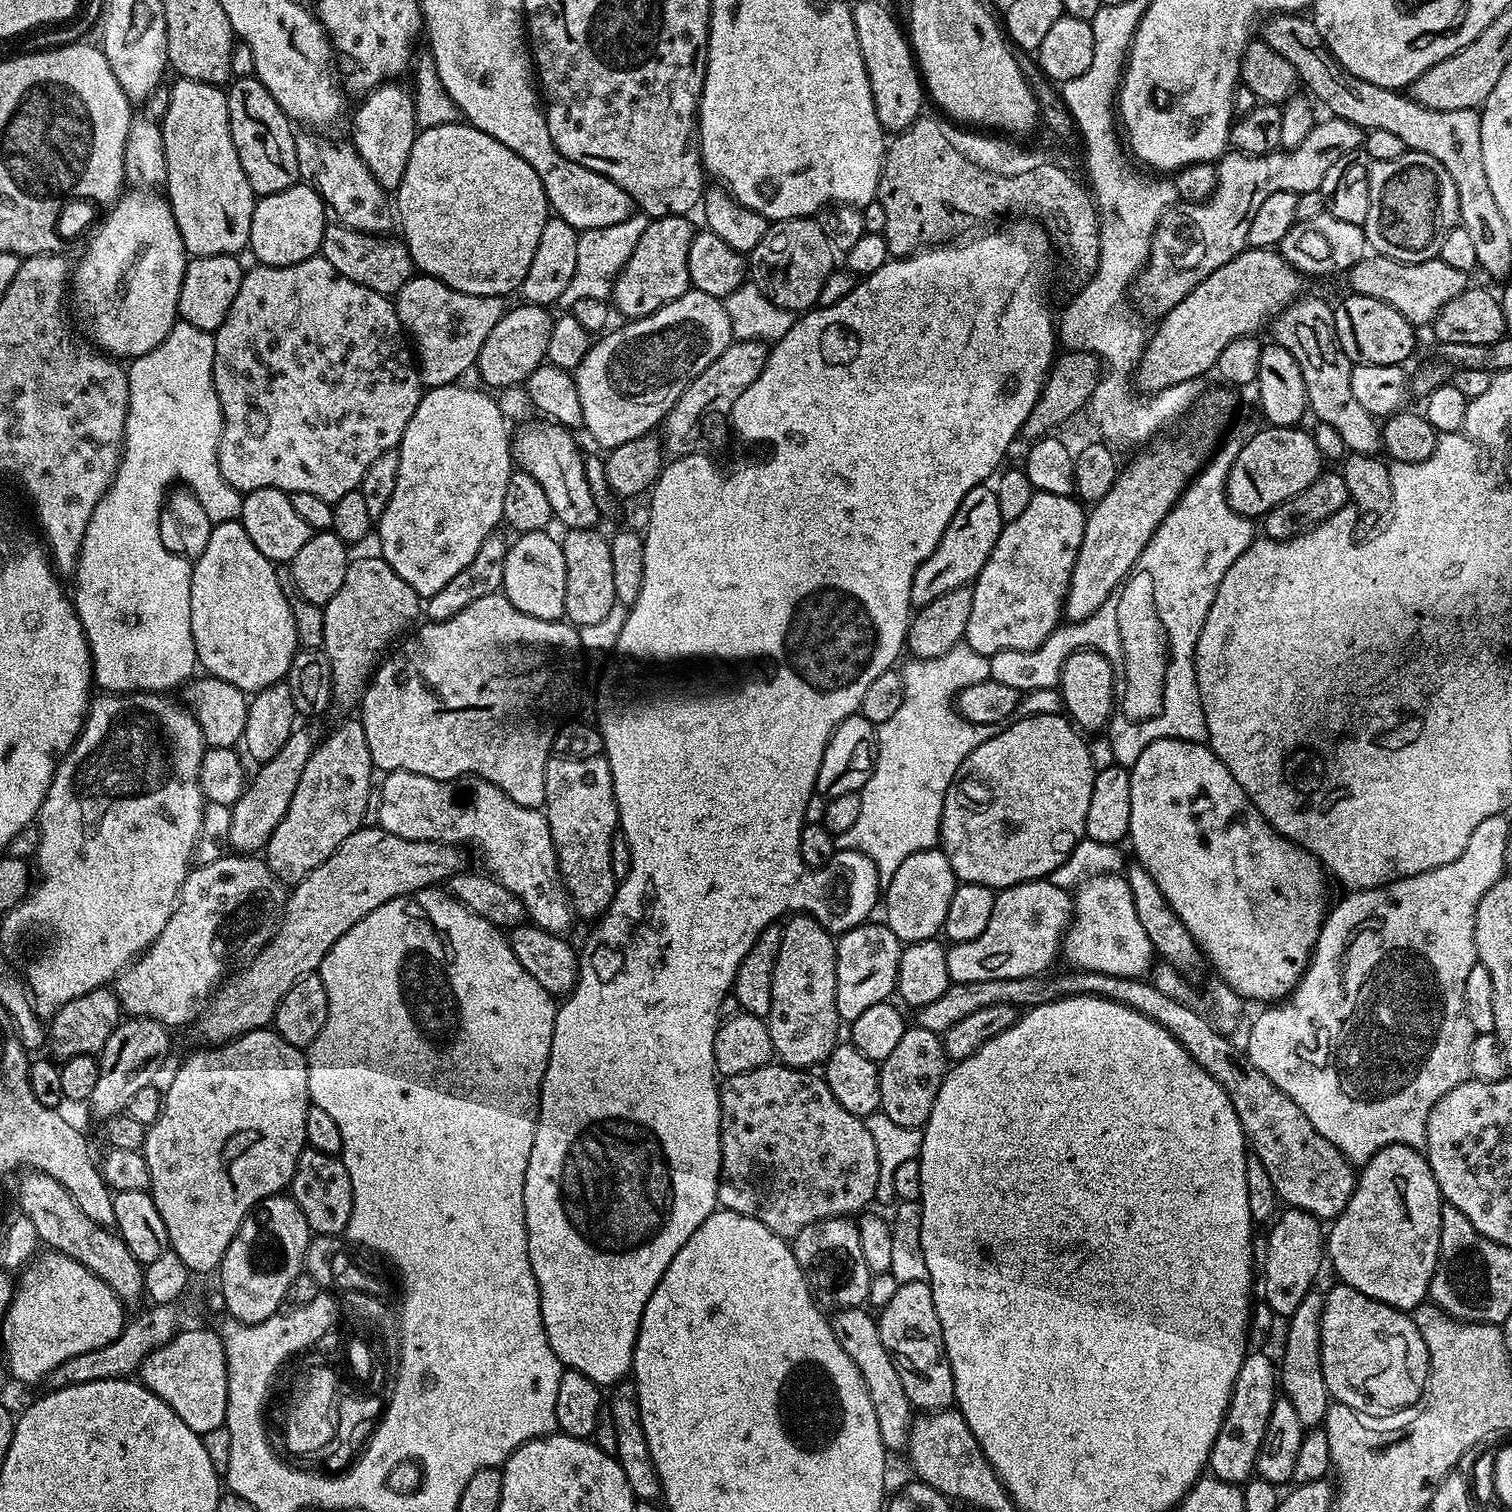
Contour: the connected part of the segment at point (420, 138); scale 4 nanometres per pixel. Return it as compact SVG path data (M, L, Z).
M467 122L434 126L417 131L416 141L410 150L410 158L406 162L406 174L402 174L402 182L394 192L394 212L398 217L398 228L404 231L402 240L408 253L412 255L412 263L423 275L433 276L436 280L441 280L443 284L462 294L503 296L505 298L511 297L511 292L513 295L526 278L526 274L530 270L530 262L534 262L534 250L538 250L538 238L542 235L542 226L546 226L550 215L548 195L534 166L530 166L530 162L518 158L518 154L514 154L514 150L510 150L502 142L490 138L490 134L472 127Z

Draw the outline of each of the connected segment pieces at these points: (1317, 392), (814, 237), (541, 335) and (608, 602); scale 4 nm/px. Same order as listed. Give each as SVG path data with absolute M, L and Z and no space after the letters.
M1301 295L1292 301L1279 316L1271 321L1271 339L1277 344L1286 346L1290 354L1298 361L1298 366L1302 366L1302 382L1306 382L1306 394L1308 395L1308 407L1311 415L1316 415L1315 419L1326 426L1334 426L1338 430L1338 435L1342 437L1345 449L1348 452L1357 452L1367 456L1375 456L1381 451L1381 425L1377 417L1371 416L1360 403L1358 398L1354 398L1354 390L1350 390L1350 374L1352 373L1352 359L1344 353L1342 346L1338 342L1336 333L1336 314L1333 305L1327 304L1324 300L1319 300L1316 296Z
M795 216L789 220L777 220L769 223L762 242L758 242L758 246L750 253L750 280L770 298L770 302L774 302L774 306L782 306L793 314L803 314L809 311L819 301L816 299L823 294L824 283L832 272L832 259L834 253L830 242L826 242L826 234L822 234L819 219Z
M523 302L509 307L501 320L497 320L494 330L482 342L482 350L478 354L474 368L489 384L492 390L523 385L534 370L545 363L550 332L554 321L553 314L543 304L525 304Z
M574 528L563 533L564 557L566 558L566 610L567 623L577 629L594 626L613 606L616 605L614 594L614 562L612 545L607 535L603 536L596 528Z

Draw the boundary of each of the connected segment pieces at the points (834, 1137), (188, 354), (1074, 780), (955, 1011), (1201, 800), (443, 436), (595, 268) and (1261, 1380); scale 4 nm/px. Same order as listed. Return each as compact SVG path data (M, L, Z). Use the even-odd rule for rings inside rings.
M769 1062L763 1064L758 1070L729 1076L720 1084L720 1185L716 1195L720 1208L738 1214L746 1214L746 1218L754 1218L758 1222L762 1222L762 1226L774 1230L774 1234L785 1238L794 1238L815 1220L825 1220L835 1216L852 1218L865 1211L874 1201L875 1186L878 1185L878 1182L878 1155L863 1119L850 1114L850 1110L845 1110L842 1102L838 1102L838 1098L834 1098L834 1094L830 1094L830 1086L827 1082L815 1071L789 1068L787 1064Z
M177 319L176 325L170 330L170 334L166 334L166 338L162 342L158 342L158 346L154 346L154 350L150 350L146 354L135 357L127 365L126 371L128 374L128 385L130 386L130 396L128 398L128 413L126 414L126 426L124 427L124 453L120 455L120 464L116 468L116 473L112 479L112 485L106 490L106 494L98 502L98 506L94 506L94 514L90 514L90 522L86 526L86 534L82 538L82 546L80 547L80 561L76 563L76 571L74 573L74 581L76 580L76 596L74 592L74 603L76 606L76 617L82 622L82 630L86 634L86 642L88 649L92 655L92 679L97 689L103 690L108 694L127 694L130 692L158 692L161 694L167 693L168 688L177 688L185 682L191 681L198 672L198 661L196 658L196 647L194 646L194 634L190 630L190 582L192 581L192 564L184 556L174 554L170 550L166 550L166 546L162 546L162 538L160 537L160 511L164 505L164 497L166 493L179 482L183 487L189 488L195 496L201 498L209 498L208 496L229 496L230 498L237 495L234 486L230 486L230 482L226 482L226 478L222 478L222 470L218 466L218 446L222 438L222 426L224 419L222 418L222 410L218 402L218 394L214 390L214 378L212 377L212 363L214 362L214 342L216 341L215 335L210 332L203 332L198 330L198 326L190 326L190 322L182 319Z
M1064 714L1020 716L1013 719L1007 726L1001 727L989 740L982 742L982 746L975 748L964 759L962 766L956 771L956 777L952 779L952 785L946 790L938 841L939 847L946 854L954 870L957 881L965 884L981 884L987 888L999 890L1015 884L1025 884L1031 880L1042 880L1051 877L1052 872L1058 870L1062 862L1066 862L1066 858L1072 853L1078 841L1085 839L1086 809L1090 807L1090 793L1094 790L1094 778L1098 768L1097 765L1092 765L1092 752L1088 749L1087 742L1075 731L1079 732Z
M1069 971L1064 976L1027 976L1018 979L990 979L985 982L949 984L946 994L938 1002L915 1009L915 1023L937 1034L950 1030L969 1014L982 1006L1014 1005L1017 1008L1036 1007L1064 996L1102 996L1138 1010L1144 1017L1158 1022L1187 1050L1192 1058L1226 1092L1239 1125L1242 1126L1247 1149L1260 1158L1277 1197L1287 1207L1308 1212L1321 1222L1331 1222L1342 1214L1346 1202L1356 1189L1357 1169L1302 1114L1285 1092L1278 1090L1257 1068L1242 1059L1228 1042L1229 1037L1215 1029L1212 1022L1198 1014L1185 1001L1158 990L1155 983L1137 978L1104 975L1101 972Z
M1189 740L1150 742L1150 746L1146 746L1142 754L1138 754L1138 758L1130 765L1128 777L1130 778L1130 826L1127 839L1132 840L1132 848L1136 851L1135 859L1148 871L1150 878L1154 878L1154 882L1158 884L1158 890L1162 890L1174 914L1178 914L1182 926L1186 926L1186 930L1194 938L1203 959L1208 959L1212 963L1213 970L1220 975L1217 977L1245 1001L1279 1002L1285 999L1308 968L1308 961L1311 960L1312 951L1318 942L1320 927L1324 924L1325 915L1330 908L1330 903L1328 904L1329 877L1326 875L1324 865L1312 853L1307 852L1292 840L1280 836L1268 825L1267 818L1252 805L1246 790L1242 790L1242 786L1234 782L1234 774L1226 770L1226 766L1212 753L1207 743L1195 744Z
M457 382L438 386L421 395L418 410L414 410L414 418L410 418L398 445L400 457L394 494L390 494L390 502L386 502L386 510L382 510L378 521L379 555L422 598L438 594L450 578L462 574L474 554L478 554L478 546L501 527L506 482L510 482L514 471L513 441L508 436L510 424L499 409L497 397L462 385Z
M633 214L626 222L618 222L618 226L606 226L602 230L586 230L578 238L578 263L574 266L574 278L570 278L570 286L558 301L559 307L570 310L574 302L582 298L598 298L608 300L612 294L612 286L616 275L626 266L630 254L634 254L634 246L638 246L638 238L642 238L642 230L646 230L649 217Z
M1264 1350L1249 1351L1238 1370L1238 1378L1234 1378L1230 1406L1226 1410L1222 1430L1218 1430L1218 1438L1214 1438L1208 1459L1211 1475L1231 1484L1243 1485L1253 1479L1258 1450L1270 1422L1270 1410L1274 1410L1274 1402L1278 1399L1277 1365L1273 1357L1271 1360L1266 1353L1260 1351Z

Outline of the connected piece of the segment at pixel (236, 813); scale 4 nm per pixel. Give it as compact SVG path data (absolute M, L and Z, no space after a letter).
M302 728L293 729L282 749L257 767L253 780L245 787L243 796L231 805L229 847L238 854L254 854L267 845L269 838L289 809L306 762L314 747L314 739Z

